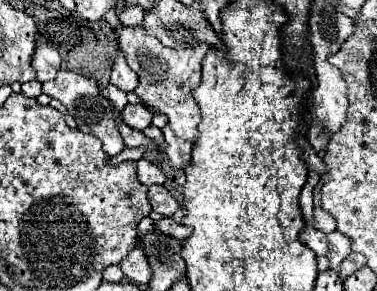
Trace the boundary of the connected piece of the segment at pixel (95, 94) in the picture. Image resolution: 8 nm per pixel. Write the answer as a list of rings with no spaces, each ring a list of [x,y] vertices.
[[[60,69],[56,79],[44,83],[44,93],[50,95],[52,99],[58,99],[66,107],[66,111],[76,119],[80,131],[92,133],[94,137],[98,137],[102,141],[102,145],[104,145],[104,153],[118,155],[124,149],[124,141],[120,137],[112,105],[108,105],[108,99],[102,95],[102,91],[100,91],[100,87],[98,87],[98,83],[94,79],[82,77],[82,75],[74,73],[74,71]]]

